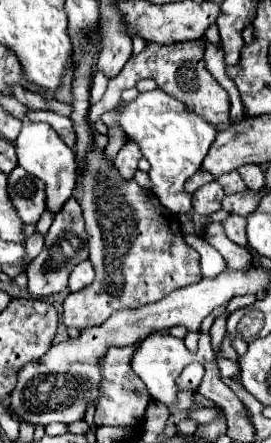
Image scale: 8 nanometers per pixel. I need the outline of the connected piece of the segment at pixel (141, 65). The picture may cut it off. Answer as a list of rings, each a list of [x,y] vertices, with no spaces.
[[[202,39],[182,41],[182,43],[172,43],[172,45],[148,43],[142,53],[128,59],[128,63],[124,65],[124,69],[120,71],[120,75],[116,79],[108,81],[108,89],[106,89],[104,97],[98,103],[94,103],[90,107],[90,111],[88,111],[88,115],[86,115],[88,125],[94,125],[104,113],[112,111],[120,103],[120,93],[124,89],[134,87],[138,79],[154,79],[162,91],[166,91],[168,95],[182,101],[190,111],[200,115],[204,121],[212,123],[212,125],[228,125],[230,123],[230,99],[228,99],[228,93],[212,77],[212,73],[204,67],[202,53],[204,53],[204,41]]]

